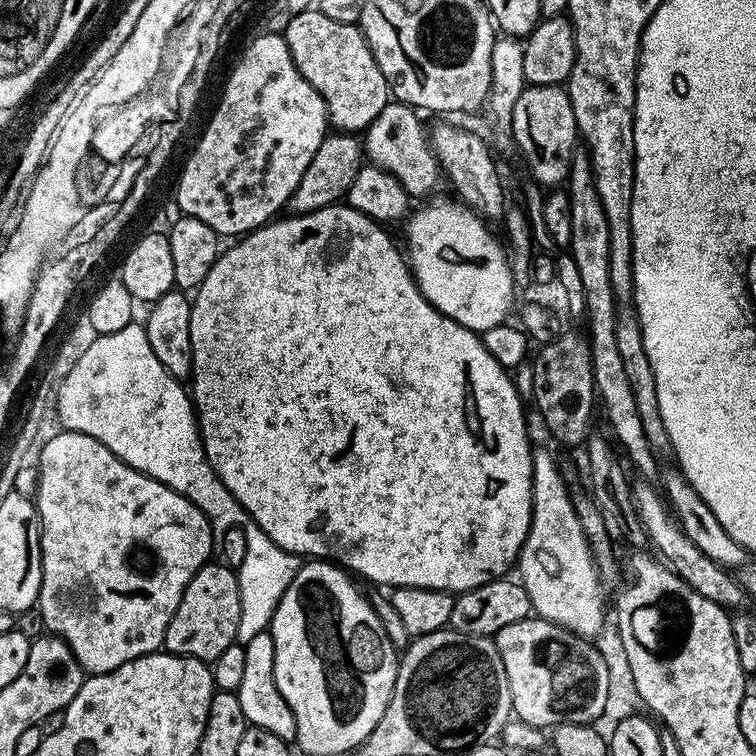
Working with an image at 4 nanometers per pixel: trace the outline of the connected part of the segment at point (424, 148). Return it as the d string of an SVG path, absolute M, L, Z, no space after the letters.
M390 100L374 122L363 133L365 159L377 168L383 168L399 179L411 199L427 199L442 180L442 171L432 152L427 127L418 118L416 109L401 102Z

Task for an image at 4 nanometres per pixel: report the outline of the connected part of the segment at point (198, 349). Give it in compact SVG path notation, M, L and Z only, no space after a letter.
M337 202L328 208L319 208L313 212L288 214L285 217L285 220L273 219L263 228L255 228L254 231L239 237L238 242L233 243L236 244L233 248L225 247L214 262L210 274L206 274L206 278L200 283L199 288L195 289L194 295L191 297L190 346L194 346L194 362L190 377L190 395L200 425L200 440L204 444L204 452L208 456L210 466L216 469L226 490L230 490L230 494L234 494L236 501L252 515L256 525L271 540L278 542L278 546L282 546L287 552L303 554L308 558L327 558L329 561L343 566L349 573L355 574L357 577L365 576L366 579L373 580L376 583L373 585L388 584L389 589L414 586L415 588L429 588L430 590L459 594L503 577L507 573L504 571L511 564L513 567L519 561L520 551L526 542L532 521L533 445L528 444L528 424L524 421L525 401L519 390L516 389L516 381L510 375L509 369L503 368L494 358L494 354L490 354L490 350L486 350L483 339L477 333L471 332L466 326L462 326L458 321L451 320L449 316L439 312L421 294L405 253L401 249L400 252L396 249L395 242L380 229L383 227L377 221L348 207L344 202Z

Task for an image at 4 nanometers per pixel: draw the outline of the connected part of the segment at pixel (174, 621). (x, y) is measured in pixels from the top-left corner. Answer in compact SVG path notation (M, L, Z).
M209 562L197 570L192 581L186 586L178 610L174 610L166 626L163 651L205 662L216 660L218 654L226 650L226 646L237 643L239 613L240 595L236 572L223 562Z

